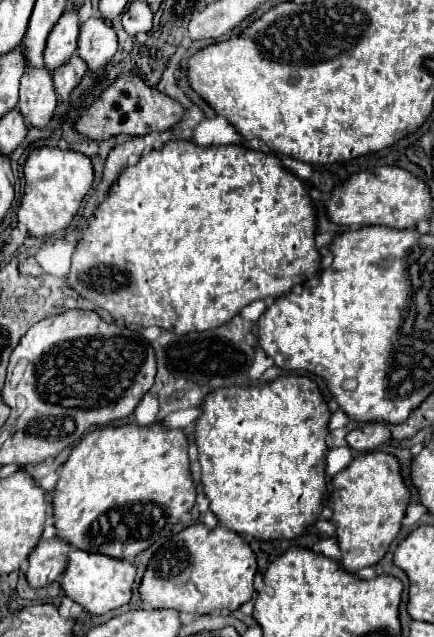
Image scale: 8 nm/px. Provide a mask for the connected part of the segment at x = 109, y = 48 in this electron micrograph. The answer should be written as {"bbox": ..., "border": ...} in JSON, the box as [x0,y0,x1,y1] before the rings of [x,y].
{"bbox":[77,16,117,70],"border":[[[91,16],[81,24],[77,54],[87,62],[89,70],[97,70],[109,64],[111,56],[117,52],[117,34],[109,22],[101,16]]]}

